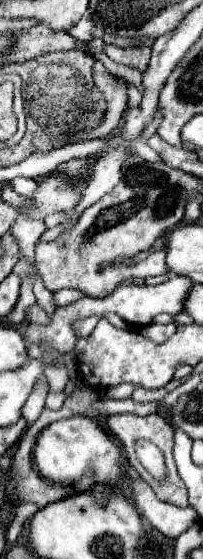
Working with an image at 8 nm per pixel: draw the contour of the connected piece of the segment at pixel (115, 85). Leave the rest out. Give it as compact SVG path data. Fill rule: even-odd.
M97 62L93 70L95 70L93 72L95 84L105 94L107 100L107 114L99 128L95 128L93 132L77 134L75 138L79 138L79 142L93 140L93 138L109 138L113 130L119 126L123 112L127 110L127 82L119 76L113 76L101 62Z

